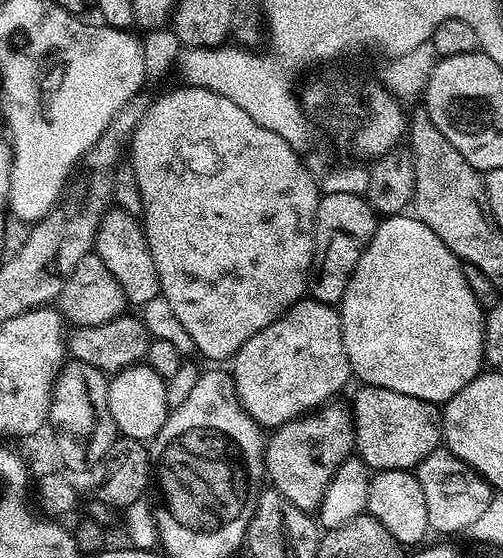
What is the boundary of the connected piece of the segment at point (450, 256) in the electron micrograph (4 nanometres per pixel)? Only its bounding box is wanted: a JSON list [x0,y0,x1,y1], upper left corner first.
[338,216,485,404]

